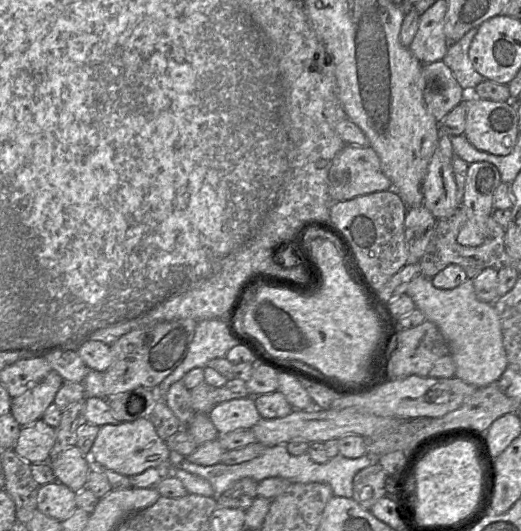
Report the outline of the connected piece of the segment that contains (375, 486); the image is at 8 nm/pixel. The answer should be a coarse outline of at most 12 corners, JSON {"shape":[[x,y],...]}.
{"shape":[[378,462],[353,479],[353,500],[370,510],[385,496],[387,473]]}

